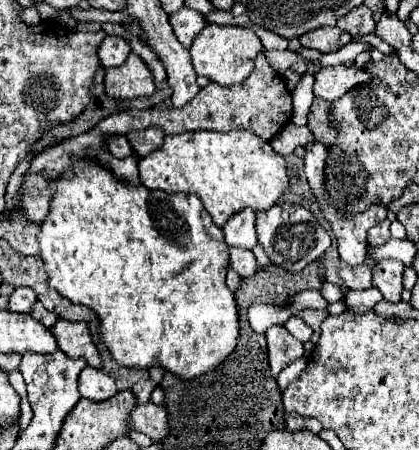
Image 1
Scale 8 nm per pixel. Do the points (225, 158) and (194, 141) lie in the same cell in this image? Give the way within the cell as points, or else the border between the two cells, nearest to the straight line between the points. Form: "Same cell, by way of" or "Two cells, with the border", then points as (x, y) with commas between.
Same cell, by way of (213, 159)

